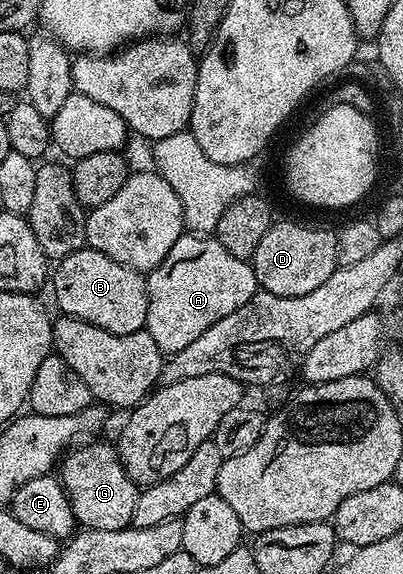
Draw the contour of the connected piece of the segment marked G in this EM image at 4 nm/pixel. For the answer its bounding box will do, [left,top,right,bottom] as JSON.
[58,440,140,532]

